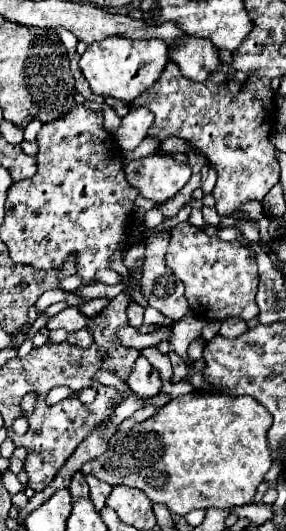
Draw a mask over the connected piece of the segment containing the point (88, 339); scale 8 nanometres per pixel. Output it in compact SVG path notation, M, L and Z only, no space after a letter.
M81 328L79 332L71 332L67 336L67 342L77 348L89 348L93 344L93 334L87 328Z

